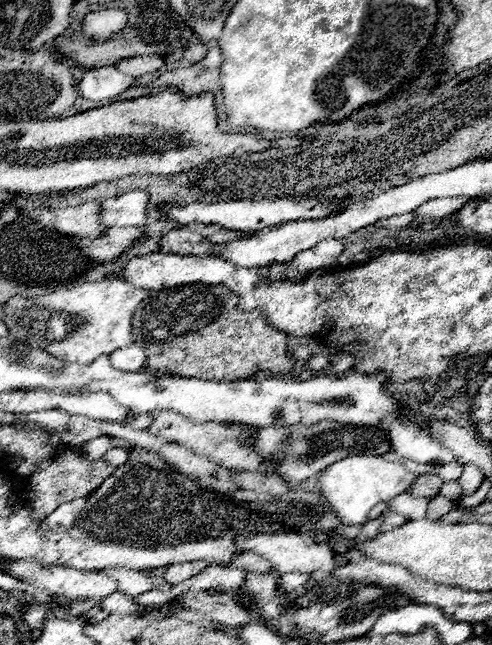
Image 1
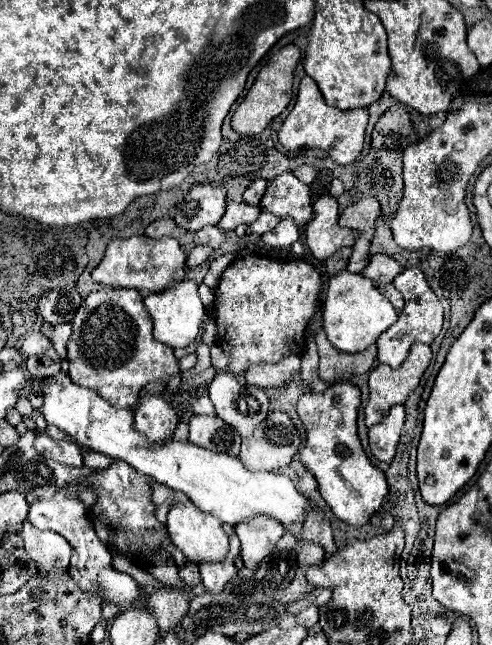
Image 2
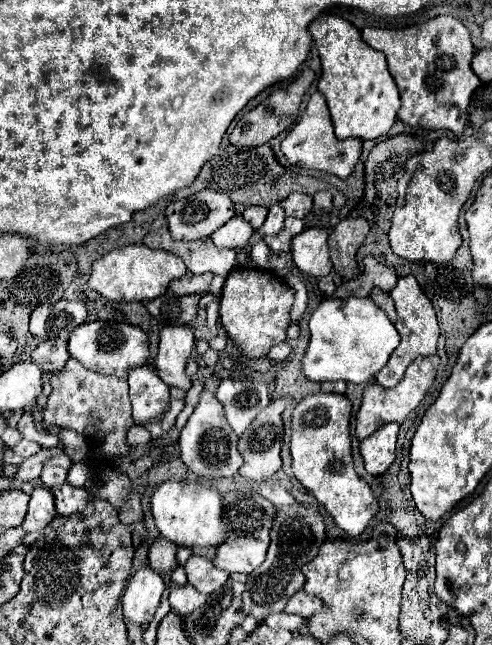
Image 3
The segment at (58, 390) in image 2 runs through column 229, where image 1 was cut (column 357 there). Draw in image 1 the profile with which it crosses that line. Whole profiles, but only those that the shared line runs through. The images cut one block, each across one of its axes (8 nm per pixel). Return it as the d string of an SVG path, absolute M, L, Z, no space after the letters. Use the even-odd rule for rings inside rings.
M350 456L330 464L320 474L318 486L330 508L344 524L364 524L368 520L368 512L376 504L402 494L414 482L414 478L416 474L408 472L400 462L390 462L380 456Z

